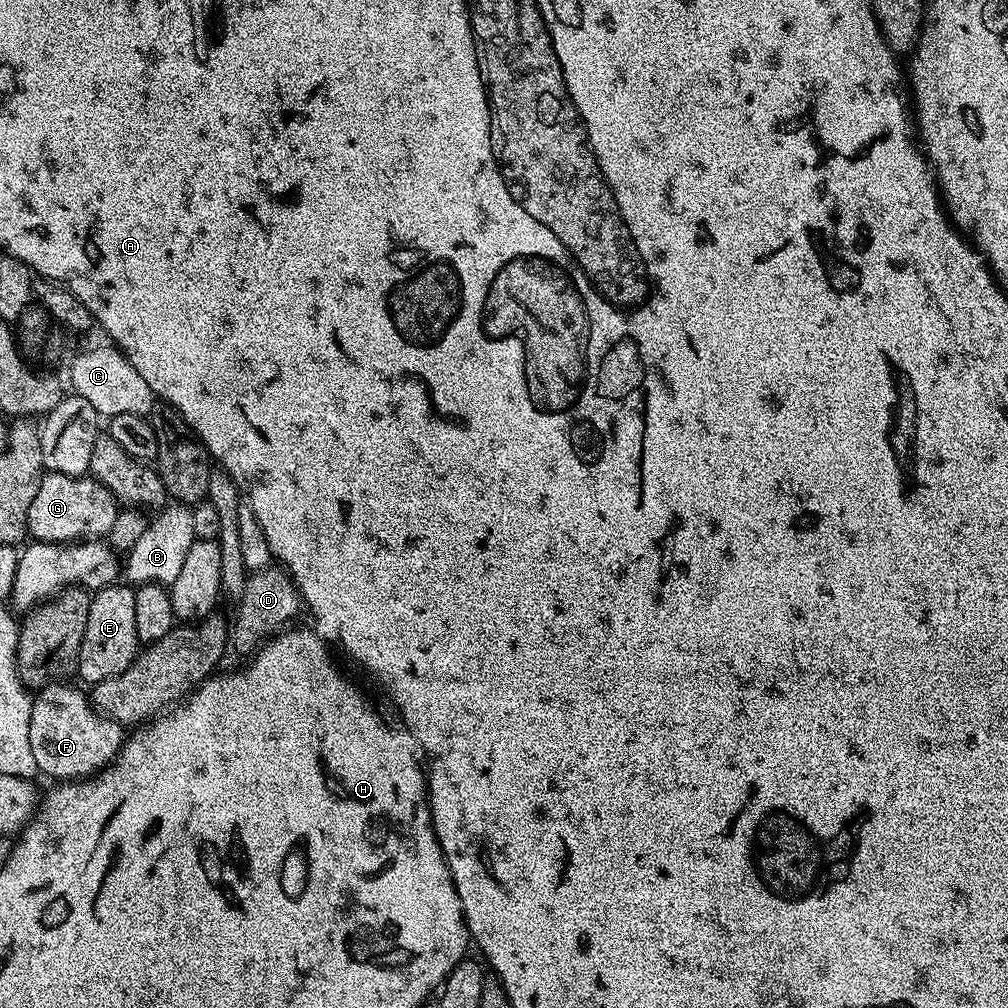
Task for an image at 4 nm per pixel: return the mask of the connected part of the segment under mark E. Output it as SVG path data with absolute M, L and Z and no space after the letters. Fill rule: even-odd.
M123 583L109 584L107 588L95 589L92 601L90 602L90 614L86 614L86 630L80 643L80 654L76 657L74 664L80 667L80 676L88 686L102 682L106 678L114 678L122 674L132 665L132 661L138 655L138 641L136 639L136 627L134 626L134 598L135 591Z

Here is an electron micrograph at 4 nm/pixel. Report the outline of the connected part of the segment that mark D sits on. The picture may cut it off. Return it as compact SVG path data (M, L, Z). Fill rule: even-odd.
M269 566L251 573L238 597L238 604L240 613L230 624L230 648L241 652L244 658L251 657L265 640L272 639L285 626L291 625L295 621L292 619L302 612L300 592L291 576L280 566Z

